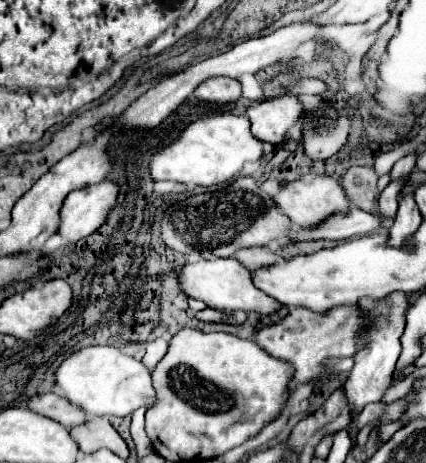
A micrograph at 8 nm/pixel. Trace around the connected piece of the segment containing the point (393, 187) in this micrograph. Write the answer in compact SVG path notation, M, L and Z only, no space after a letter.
M407 176L399 178L399 180L391 180L387 184L387 188L381 192L381 196L379 196L379 210L381 210L383 216L387 216L387 218L395 216L399 194L401 194L401 188L405 186L405 182L407 182Z

